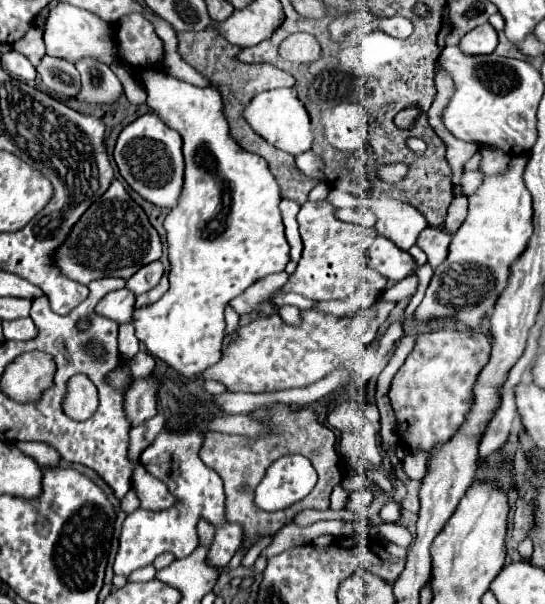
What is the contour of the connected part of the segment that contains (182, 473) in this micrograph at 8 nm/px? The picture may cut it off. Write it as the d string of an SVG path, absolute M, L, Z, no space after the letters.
M163 428L161 434L155 438L155 442L149 448L145 448L145 452L141 454L141 464L145 466L145 470L153 474L155 478L159 478L161 482L165 482L171 494L179 502L173 508L159 510L159 512L139 508L125 518L123 532L119 538L119 552L115 558L117 574L129 576L133 570L139 570L151 564L163 552L171 552L175 558L189 556L199 544L195 526L201 518L209 520L217 528L215 538L209 548L209 558L215 566L225 566L237 552L241 538L243 538L243 530L239 524L225 522L223 518L223 512L225 512L223 482L211 468L207 468L201 462L199 458L201 444L203 444L203 438L197 430L191 430L187 434L175 434Z

